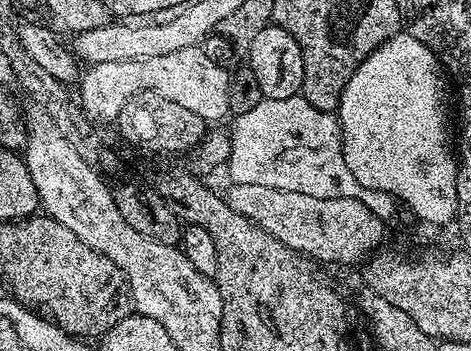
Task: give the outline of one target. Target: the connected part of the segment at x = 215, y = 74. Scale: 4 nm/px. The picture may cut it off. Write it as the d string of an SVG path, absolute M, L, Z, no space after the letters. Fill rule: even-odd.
M197 46L166 54L162 58L142 58L138 62L102 62L85 67L78 81L80 104L89 119L100 125L107 120L108 123L115 122L128 100L149 92L170 98L170 102L178 102L178 106L186 110L194 110L194 114L205 122L220 120L224 115L229 115L232 103L230 72L222 65L215 64L204 50Z

